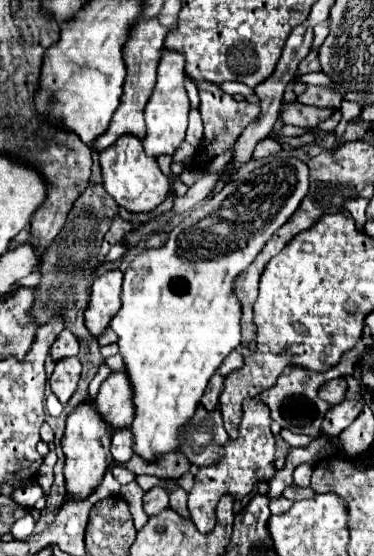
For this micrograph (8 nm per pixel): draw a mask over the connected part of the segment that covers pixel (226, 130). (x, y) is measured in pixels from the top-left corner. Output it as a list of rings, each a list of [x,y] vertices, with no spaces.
[[[199,82],[199,98],[201,98],[201,104],[199,104],[199,112],[203,116],[203,124],[205,124],[205,134],[203,134],[203,140],[201,144],[197,146],[195,150],[195,158],[191,162],[191,168],[203,168],[207,166],[211,160],[215,160],[219,154],[223,154],[225,150],[229,150],[233,146],[233,140],[237,140],[237,136],[251,124],[259,118],[261,110],[259,110],[259,104],[251,104],[247,100],[243,102],[237,102],[233,96],[225,94],[219,90],[217,84],[211,84],[211,82]]]

